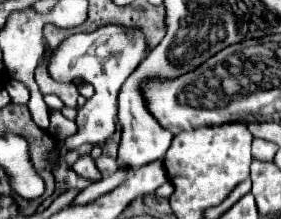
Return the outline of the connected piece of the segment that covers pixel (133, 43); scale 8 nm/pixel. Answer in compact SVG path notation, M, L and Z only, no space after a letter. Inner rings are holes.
M103 25L91 33L77 33L61 41L55 51L45 55L47 73L55 81L73 81L83 79L95 87L95 95L79 109L77 127L79 131L67 137L67 147L77 149L83 143L101 143L115 133L117 123L117 95L127 77L137 69L137 65L147 57L149 47L145 35L139 27L123 25Z

